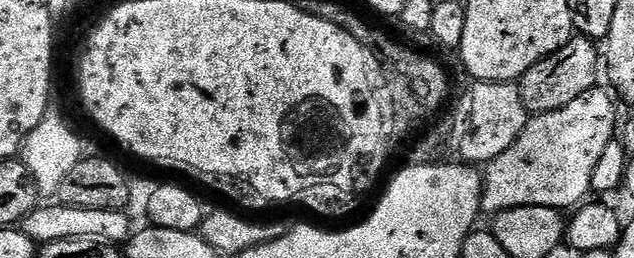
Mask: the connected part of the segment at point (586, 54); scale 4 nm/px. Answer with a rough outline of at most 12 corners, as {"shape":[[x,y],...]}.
{"shape":[[570,36],[519,78],[530,114],[594,88],[599,53]]}

